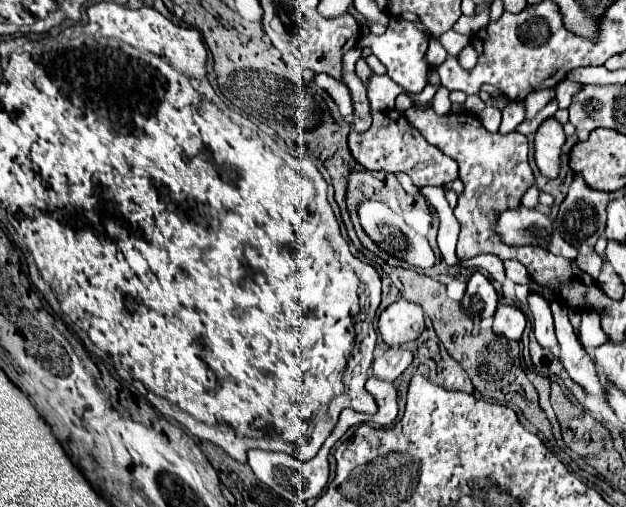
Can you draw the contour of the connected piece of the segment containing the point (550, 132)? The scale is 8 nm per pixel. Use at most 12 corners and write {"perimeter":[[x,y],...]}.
{"perimeter":[[548,117],[534,133],[534,161],[548,179],[558,175],[562,125]]}

